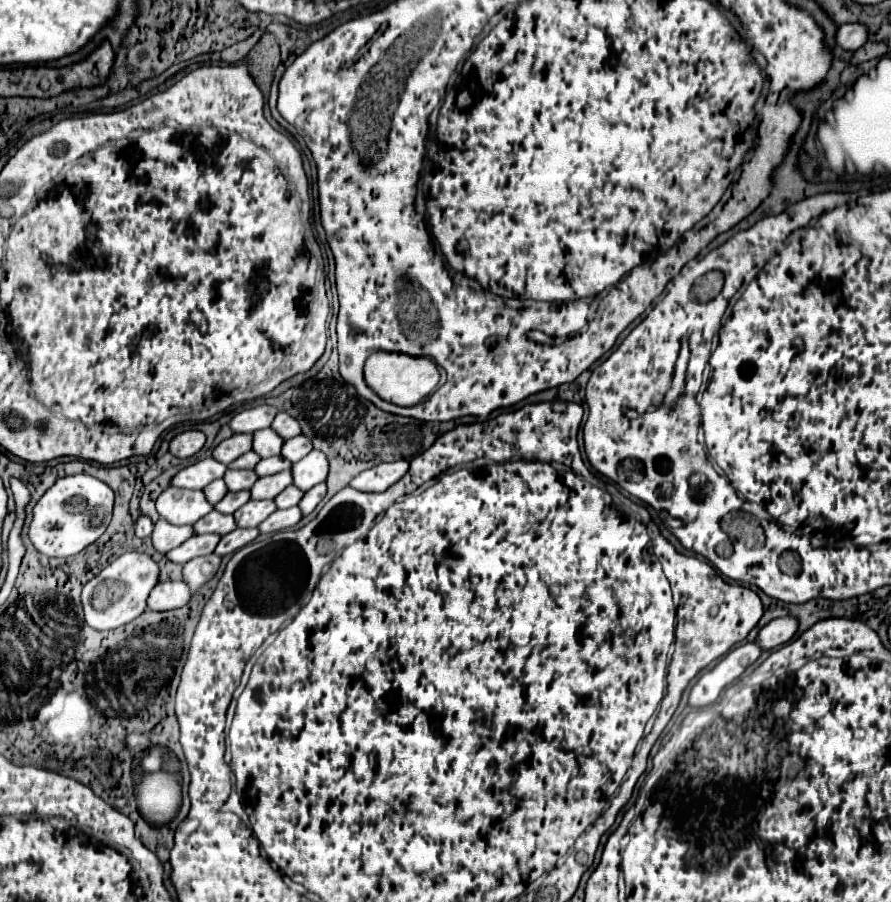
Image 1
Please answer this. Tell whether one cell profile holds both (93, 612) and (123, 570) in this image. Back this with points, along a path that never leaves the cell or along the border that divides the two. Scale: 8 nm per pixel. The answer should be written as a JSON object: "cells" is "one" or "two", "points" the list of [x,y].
{"cells":"one","points":[[114,610],[135,585]]}

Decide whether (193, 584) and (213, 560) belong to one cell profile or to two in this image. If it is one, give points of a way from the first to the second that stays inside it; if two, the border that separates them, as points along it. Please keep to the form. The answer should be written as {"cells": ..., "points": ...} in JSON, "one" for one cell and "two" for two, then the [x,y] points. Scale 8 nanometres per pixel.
{"cells":"one","points":[[196,569],[206,558]]}

